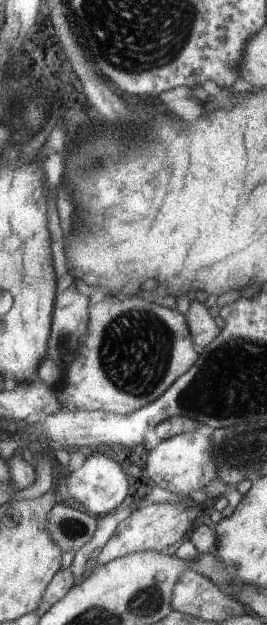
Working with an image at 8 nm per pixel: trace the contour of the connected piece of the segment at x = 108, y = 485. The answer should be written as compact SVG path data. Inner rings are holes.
M95 452L86 458L80 468L70 472L67 487L70 497L78 504L82 504L82 507L84 505L86 510L90 511L90 515L100 516L110 514L114 507L118 507L124 501L124 497L128 495L128 477L114 459L101 452Z

